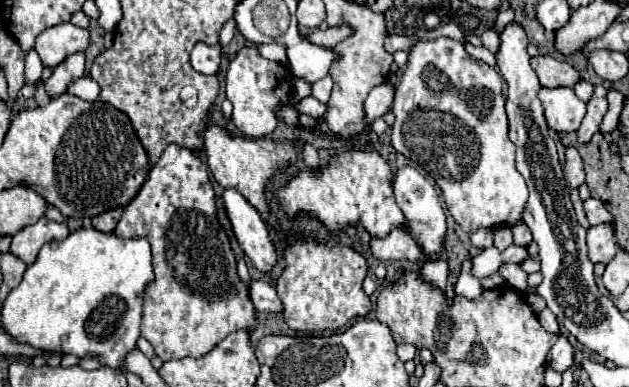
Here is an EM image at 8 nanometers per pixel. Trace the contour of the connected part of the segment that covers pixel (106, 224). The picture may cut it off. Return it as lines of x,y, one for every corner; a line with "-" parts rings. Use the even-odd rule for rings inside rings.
122,206
106,210
106,212
102,212
102,214
98,214
98,216
92,218
92,226
96,230
102,230
102,232
112,232
114,226
116,226
116,222
118,222
118,218
122,216
122,212
124,212

